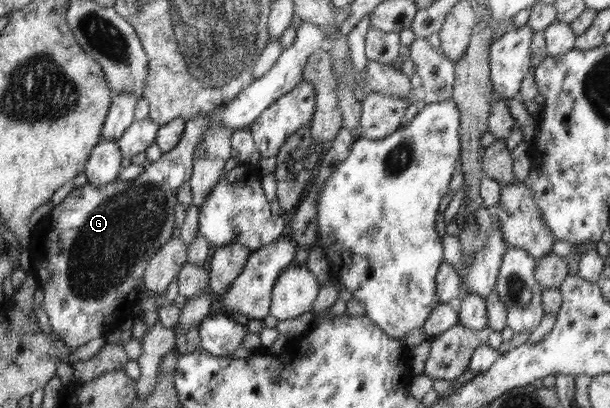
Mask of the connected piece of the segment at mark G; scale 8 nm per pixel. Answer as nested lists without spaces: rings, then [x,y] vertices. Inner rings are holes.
[[[302,22],[297,27],[295,39],[282,51],[276,64],[263,77],[250,83],[237,97],[220,105],[210,115],[186,121],[177,147],[164,153],[157,161],[147,163],[145,171],[139,177],[129,181],[117,179],[99,187],[90,184],[75,187],[60,204],[39,220],[36,229],[32,231],[29,248],[32,271],[39,288],[43,289],[43,309],[47,312],[52,331],[61,336],[72,351],[95,338],[111,334],[115,329],[121,329],[124,321],[133,316],[133,308],[138,305],[138,297],[143,289],[142,277],[148,261],[172,238],[177,191],[183,183],[190,180],[194,151],[201,145],[201,139],[205,139],[204,131],[209,126],[229,126],[233,131],[250,126],[272,103],[304,81],[303,69],[313,52],[319,49],[329,52],[334,46],[334,37],[328,36],[321,26],[311,22]]]

